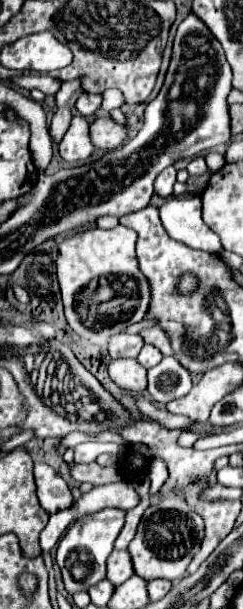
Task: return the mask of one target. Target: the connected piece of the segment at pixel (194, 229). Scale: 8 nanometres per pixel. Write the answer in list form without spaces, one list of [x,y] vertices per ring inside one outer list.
[[[181,196],[180,199],[173,197],[170,204],[159,205],[157,209],[169,237],[187,243],[193,249],[221,255],[223,247],[219,237],[201,219],[199,196]]]

